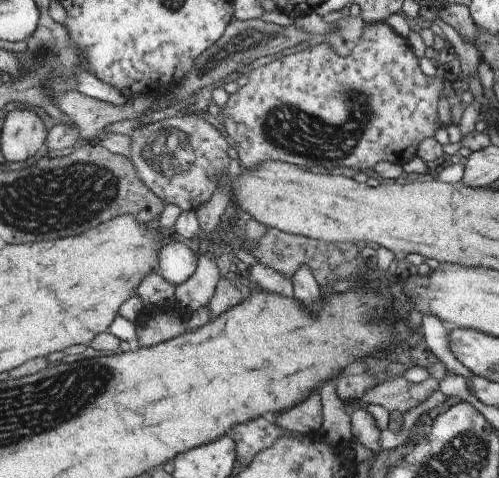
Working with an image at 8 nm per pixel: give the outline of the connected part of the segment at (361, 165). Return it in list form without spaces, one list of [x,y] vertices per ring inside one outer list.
[[[385,22],[364,23],[360,40],[357,44],[352,44],[345,55],[340,55],[334,46],[324,42],[301,52],[282,56],[265,66],[252,70],[248,75],[248,83],[230,95],[227,103],[218,113],[218,117],[225,125],[228,135],[235,141],[241,165],[250,170],[254,170],[254,167],[260,166],[267,160],[281,160],[306,170],[318,172],[331,171],[335,167],[351,167],[358,172],[368,172],[372,171],[372,167],[377,161],[391,161],[391,163],[402,166],[415,157],[417,145],[423,139],[433,137],[437,128],[437,101],[439,101],[439,95],[449,89],[448,82],[444,82],[436,76],[425,76],[417,65],[417,60],[415,55],[411,53],[407,41],[401,39],[401,36],[396,34]]]

